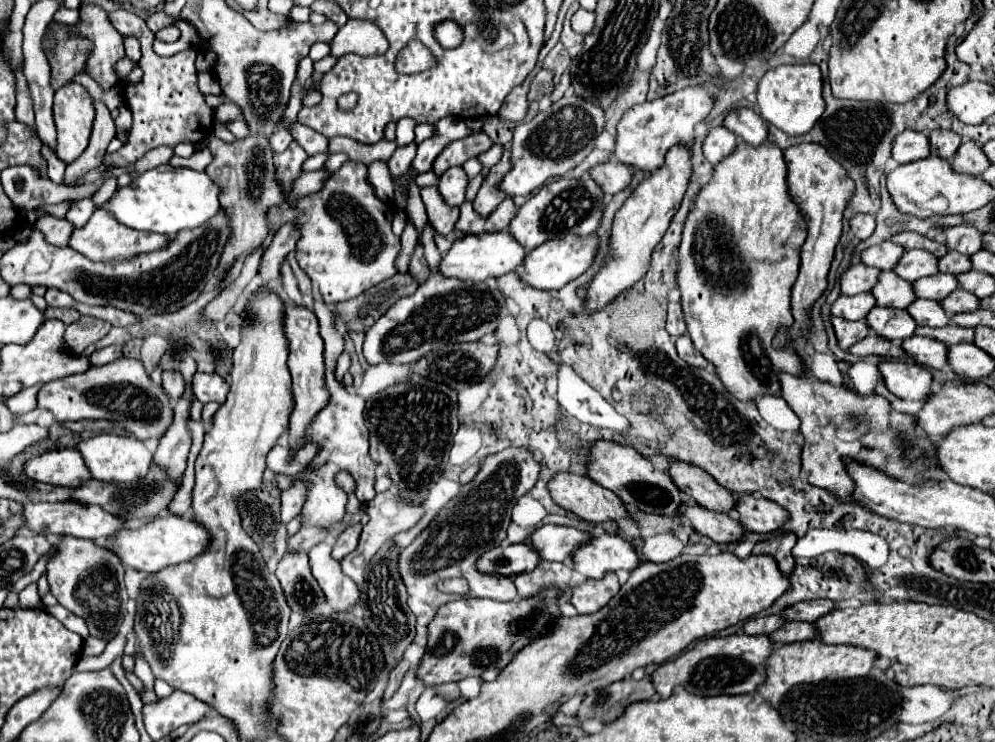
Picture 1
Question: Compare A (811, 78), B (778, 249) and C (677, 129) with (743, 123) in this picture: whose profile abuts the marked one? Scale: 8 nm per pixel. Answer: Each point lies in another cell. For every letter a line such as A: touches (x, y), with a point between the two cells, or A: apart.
A: touches (764, 118)
B: touches (752, 145)
C: apart

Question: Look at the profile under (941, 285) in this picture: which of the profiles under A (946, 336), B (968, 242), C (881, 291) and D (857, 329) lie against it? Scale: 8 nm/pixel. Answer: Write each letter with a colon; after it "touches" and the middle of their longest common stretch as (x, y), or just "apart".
A: apart
B: apart
C: touches (913, 291)
D: apart

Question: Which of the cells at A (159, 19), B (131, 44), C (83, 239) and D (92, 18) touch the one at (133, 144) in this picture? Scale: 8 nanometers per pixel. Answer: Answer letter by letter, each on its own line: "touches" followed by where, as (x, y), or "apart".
A: touches (149, 28)
B: touches (138, 43)
C: apart
D: touches (114, 27)

